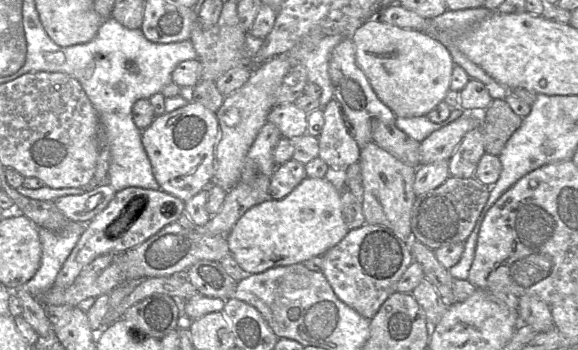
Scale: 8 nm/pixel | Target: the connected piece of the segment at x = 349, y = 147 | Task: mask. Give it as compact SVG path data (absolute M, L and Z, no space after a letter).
M332 99L323 108L324 126L318 136L318 157L329 167L349 167L359 162L361 149L345 122L340 103Z

